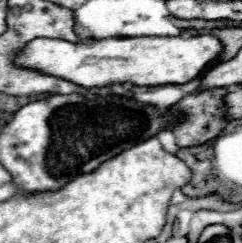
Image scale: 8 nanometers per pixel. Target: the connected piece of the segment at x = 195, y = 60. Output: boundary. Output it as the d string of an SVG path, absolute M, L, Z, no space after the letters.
M202 34L192 38L182 36L144 36L128 40L92 40L90 42L66 42L36 38L16 54L16 64L22 68L38 68L46 74L66 78L84 88L110 86L116 82L132 82L136 86L162 86L162 84L186 84L194 80L208 64L216 62L224 52L222 42L216 36Z

